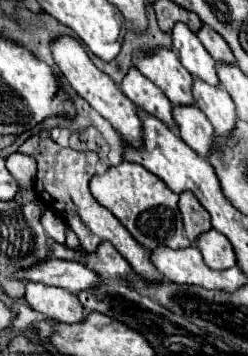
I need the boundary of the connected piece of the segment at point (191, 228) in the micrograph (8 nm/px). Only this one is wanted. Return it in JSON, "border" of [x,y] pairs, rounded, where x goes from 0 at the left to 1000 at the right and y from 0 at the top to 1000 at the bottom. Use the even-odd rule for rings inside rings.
{"border":[[[774,539],[726,545],[718,584],[734,596],[742,646],[750,646],[750,663],[766,669],[766,680],[782,680],[806,652],[847,646],[847,607],[839,607],[831,584],[790,562],[790,551],[774,551]]]}

